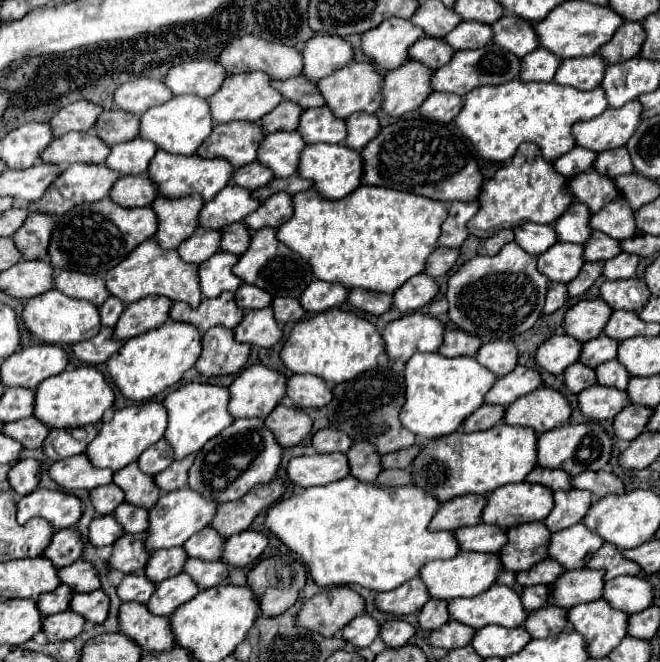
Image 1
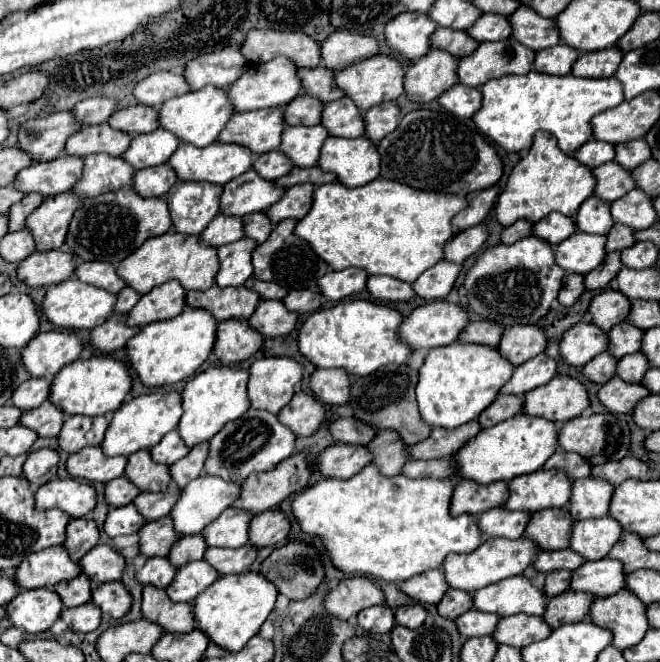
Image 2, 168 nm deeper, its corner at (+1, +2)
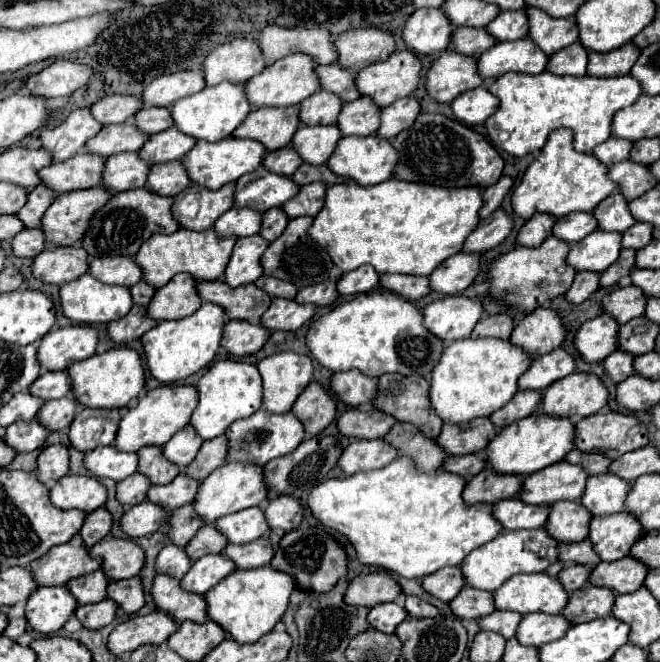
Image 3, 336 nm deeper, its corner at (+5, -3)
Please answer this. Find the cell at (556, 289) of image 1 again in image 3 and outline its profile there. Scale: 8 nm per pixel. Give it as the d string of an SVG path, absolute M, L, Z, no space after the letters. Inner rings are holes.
M576 272L572 286L566 292L566 300L570 304L584 302L598 288L598 274L592 272Z

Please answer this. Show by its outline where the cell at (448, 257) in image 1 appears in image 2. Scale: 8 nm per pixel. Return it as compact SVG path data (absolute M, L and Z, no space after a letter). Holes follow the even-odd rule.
M474 225L466 231L456 233L444 247L444 259L454 261L454 263L462 263L464 259L468 259L470 255L474 255L488 239L488 229L486 225Z

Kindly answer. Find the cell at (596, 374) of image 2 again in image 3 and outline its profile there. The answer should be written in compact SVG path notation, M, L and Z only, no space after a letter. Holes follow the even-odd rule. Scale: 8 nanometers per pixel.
M616 350L614 354L610 354L610 356L602 362L602 366L604 366L604 374L606 374L610 380L614 380L616 384L634 374L634 370L632 370L632 356L624 354L622 350Z

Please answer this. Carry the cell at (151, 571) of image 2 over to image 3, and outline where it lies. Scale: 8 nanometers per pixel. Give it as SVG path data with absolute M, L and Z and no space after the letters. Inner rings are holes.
M168 544L166 548L162 548L162 552L156 558L156 574L166 574L170 578L184 578L184 574L188 572L188 566L192 562L188 560L186 552L182 548L176 548L174 544Z

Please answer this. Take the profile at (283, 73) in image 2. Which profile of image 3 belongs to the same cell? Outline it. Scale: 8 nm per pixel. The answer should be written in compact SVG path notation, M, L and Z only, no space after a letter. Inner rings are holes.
M290 54L286 58L276 60L274 64L266 66L260 74L256 74L248 84L246 84L246 98L252 108L262 108L262 106L298 106L304 98L314 94L320 86L316 82L314 74L316 64L312 58L306 54Z

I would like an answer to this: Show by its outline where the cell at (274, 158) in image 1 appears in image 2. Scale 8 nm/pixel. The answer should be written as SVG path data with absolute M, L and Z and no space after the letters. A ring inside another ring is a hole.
M322 125L316 127L288 127L282 135L280 151L286 153L296 167L312 167L318 163L320 149L328 137L328 131Z

